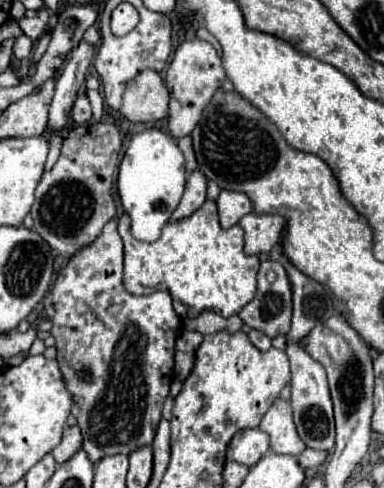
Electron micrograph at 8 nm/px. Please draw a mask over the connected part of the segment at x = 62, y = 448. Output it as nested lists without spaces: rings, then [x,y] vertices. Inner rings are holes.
[[[74,425],[74,427],[66,427],[64,429],[64,435],[62,435],[62,441],[58,447],[54,447],[52,455],[58,463],[64,463],[68,461],[78,449],[82,447],[82,433],[80,433],[80,427]]]

